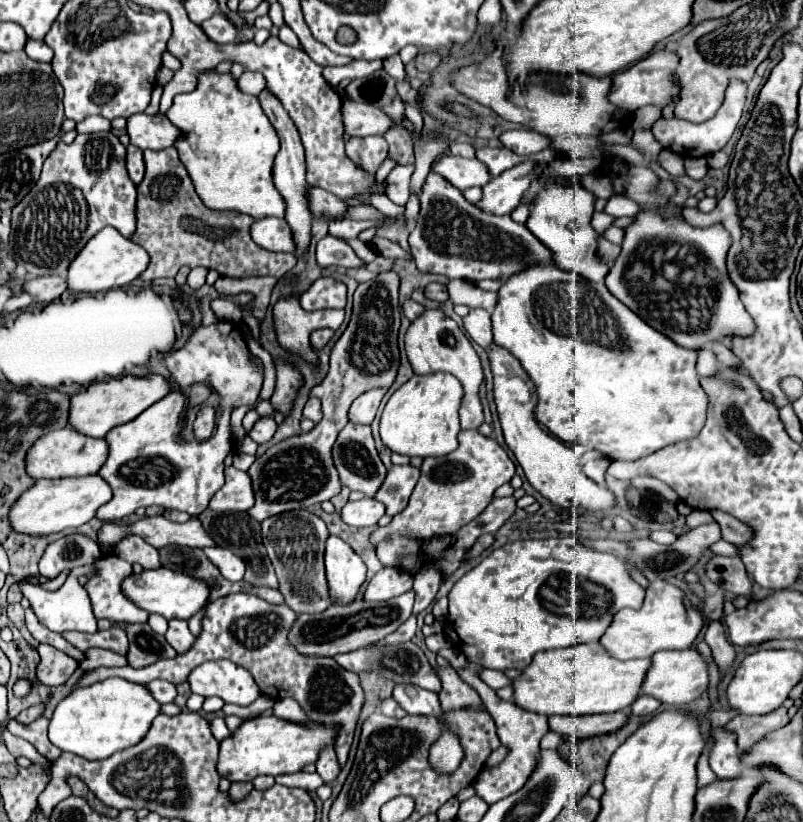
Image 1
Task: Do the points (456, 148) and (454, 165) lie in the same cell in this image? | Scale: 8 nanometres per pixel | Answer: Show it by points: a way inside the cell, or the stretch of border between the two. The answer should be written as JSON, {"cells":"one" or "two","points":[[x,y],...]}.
{"cells":"two","points":[[449,152],[453,156],[461,156],[462,158],[473,159],[476,157]]}

